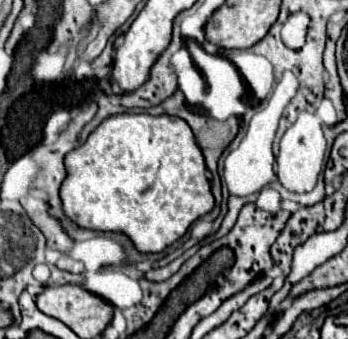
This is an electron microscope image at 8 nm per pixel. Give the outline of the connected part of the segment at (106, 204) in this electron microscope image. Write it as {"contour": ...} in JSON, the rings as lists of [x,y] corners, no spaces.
{"contour":[[[123,113],[123,115],[113,115],[113,117],[107,117],[91,135],[89,139],[85,141],[85,145],[79,145],[75,147],[71,153],[67,153],[65,157],[65,165],[67,165],[67,179],[63,181],[61,185],[61,199],[63,199],[63,211],[67,213],[67,217],[71,217],[79,227],[87,227],[87,229],[95,229],[95,231],[119,231],[119,233],[125,233],[131,237],[131,241],[135,243],[135,247],[141,251],[141,253],[159,253],[163,251],[165,247],[169,247],[171,243],[175,243],[187,229],[189,225],[199,219],[201,215],[207,215],[215,201],[213,201],[213,195],[211,195],[211,185],[209,185],[209,179],[205,177],[207,175],[207,165],[203,161],[203,153],[195,141],[195,135],[191,131],[191,127],[177,115],[147,115],[147,113]]]}

